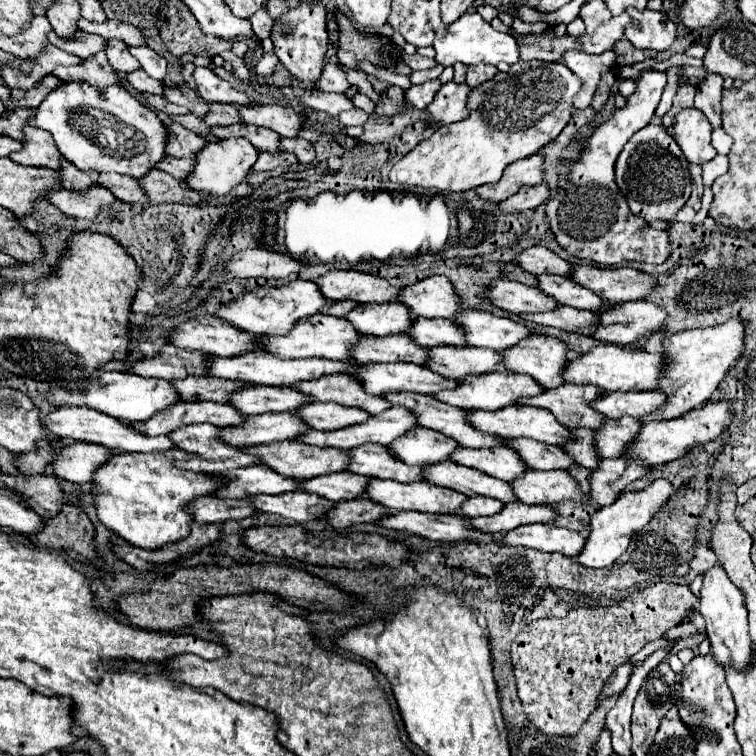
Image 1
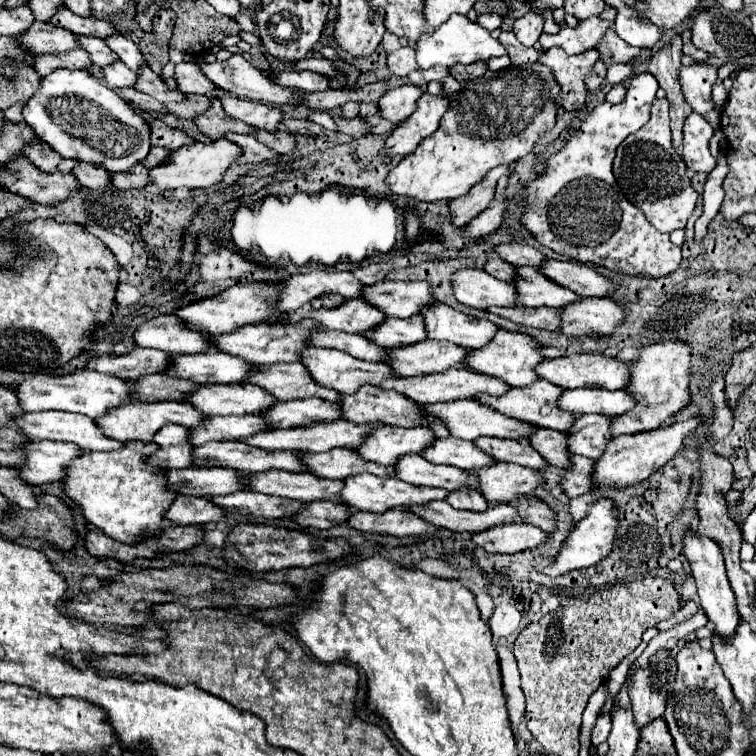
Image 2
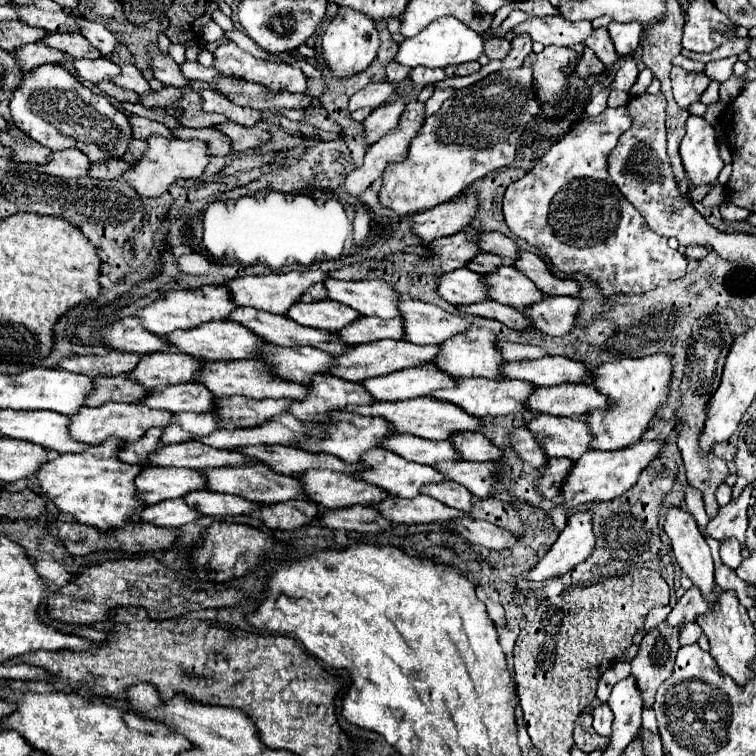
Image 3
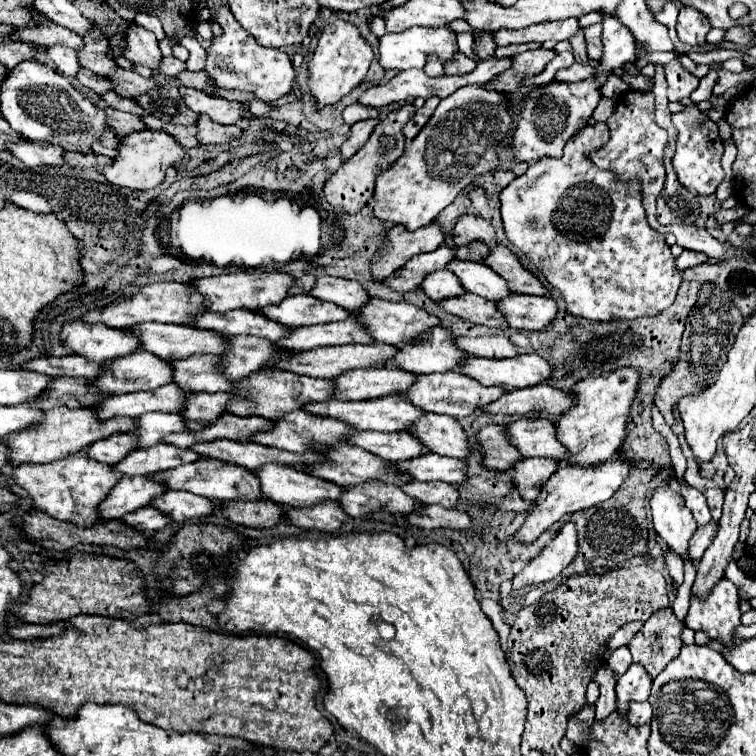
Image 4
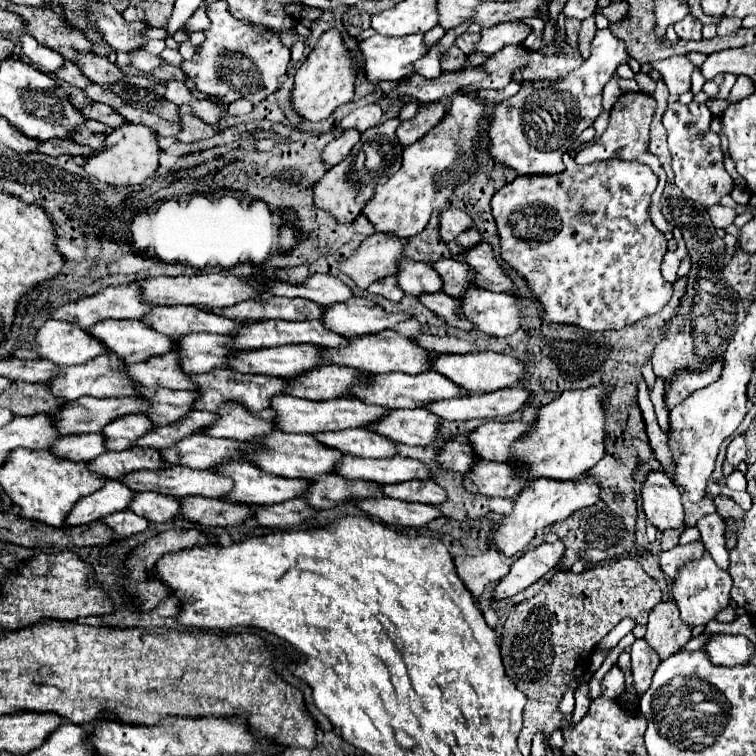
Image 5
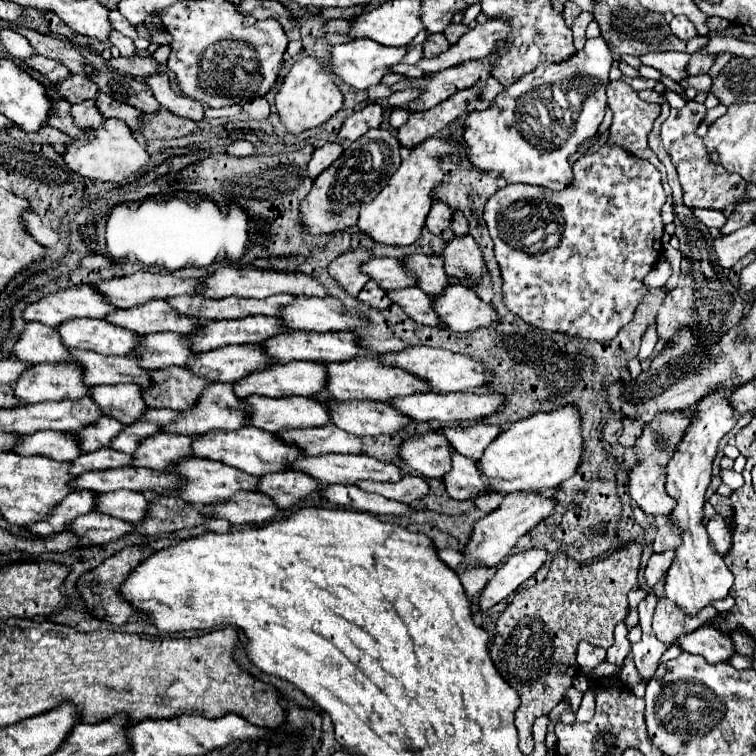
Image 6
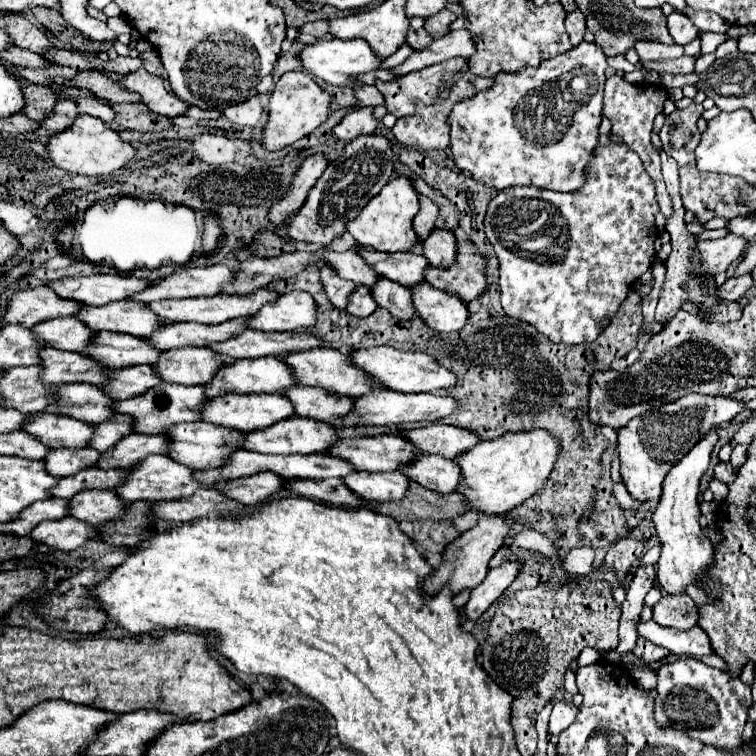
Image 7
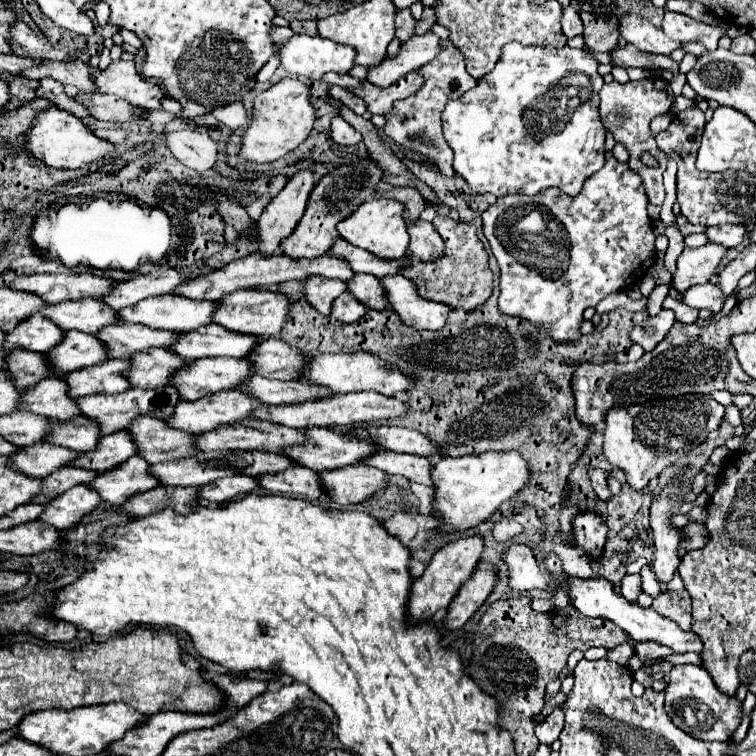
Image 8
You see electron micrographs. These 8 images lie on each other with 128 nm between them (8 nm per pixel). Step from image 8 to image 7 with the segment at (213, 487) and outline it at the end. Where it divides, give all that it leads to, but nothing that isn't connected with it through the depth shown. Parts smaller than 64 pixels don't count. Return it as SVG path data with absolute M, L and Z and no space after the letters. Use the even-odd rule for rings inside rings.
M258 472L246 478L228 480L228 484L218 492L244 506L258 506L258 502L268 500L282 486L284 480L280 476L272 476L272 472Z

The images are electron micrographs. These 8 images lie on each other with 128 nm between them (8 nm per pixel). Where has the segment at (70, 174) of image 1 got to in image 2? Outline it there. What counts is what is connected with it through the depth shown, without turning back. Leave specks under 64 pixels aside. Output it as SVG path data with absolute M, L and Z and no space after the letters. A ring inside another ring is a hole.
M34 140L30 144L24 146L24 156L28 156L28 160L32 160L32 164L36 164L36 168L44 170L44 172L72 172L72 168L76 166L74 160L66 160L56 156L56 152L52 152L52 148L48 148L48 144Z

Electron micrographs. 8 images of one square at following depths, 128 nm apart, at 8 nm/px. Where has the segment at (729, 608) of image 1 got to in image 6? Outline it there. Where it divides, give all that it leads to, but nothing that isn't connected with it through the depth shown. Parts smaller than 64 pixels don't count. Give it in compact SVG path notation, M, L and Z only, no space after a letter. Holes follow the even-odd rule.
M692 408L674 410L674 412L660 412L658 416L654 416L652 422L648 422L644 426L642 434L636 438L634 450L636 450L638 462L628 474L628 478L630 478L628 494L630 494L630 500L634 500L634 504L638 508L642 508L652 518L666 518L668 512L672 512L672 504L676 504L676 500L672 500L672 496L668 496L668 492L664 490L666 464L672 458L676 444L682 440L682 436L686 434L692 420L694 420Z

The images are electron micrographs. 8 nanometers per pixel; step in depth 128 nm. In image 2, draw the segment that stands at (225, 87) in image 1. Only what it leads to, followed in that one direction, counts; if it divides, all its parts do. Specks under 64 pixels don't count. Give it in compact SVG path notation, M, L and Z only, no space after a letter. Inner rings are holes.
M180 62L174 66L174 80L182 92L194 92L194 94L206 94L216 90L216 86L210 84L206 76L202 76L200 68L194 62Z

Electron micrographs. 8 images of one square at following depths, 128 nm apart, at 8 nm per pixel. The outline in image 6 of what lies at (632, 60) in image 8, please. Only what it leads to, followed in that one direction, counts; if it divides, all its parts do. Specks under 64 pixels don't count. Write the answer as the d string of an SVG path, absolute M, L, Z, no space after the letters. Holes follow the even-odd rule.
M700 52L692 54L692 56L690 56L690 62L688 62L688 66L686 66L686 74L688 74L688 76L706 74L706 72L710 70L710 66L714 64L714 60L716 60L714 54L708 54L708 56L704 56L704 54L700 54Z

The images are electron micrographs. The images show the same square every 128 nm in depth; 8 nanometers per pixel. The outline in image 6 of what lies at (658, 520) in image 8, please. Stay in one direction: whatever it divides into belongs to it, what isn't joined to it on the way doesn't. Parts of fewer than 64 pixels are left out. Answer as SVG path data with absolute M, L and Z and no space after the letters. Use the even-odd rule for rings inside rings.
M720 390L714 392L714 396L704 396L704 400L696 402L696 418L690 424L688 432L684 434L684 440L676 446L676 452L672 460L668 462L668 478L666 478L666 492L676 500L674 510L670 512L668 520L678 526L682 544L674 550L676 558L672 560L666 578L664 578L664 590L666 598L676 602L684 612L696 614L704 606L708 606L714 600L722 600L728 596L734 576L726 568L722 556L714 550L710 536L706 532L706 526L702 524L704 518L704 494L710 484L710 472L712 472L712 460L716 456L718 442L734 428L736 418L734 410L728 404L728 392Z

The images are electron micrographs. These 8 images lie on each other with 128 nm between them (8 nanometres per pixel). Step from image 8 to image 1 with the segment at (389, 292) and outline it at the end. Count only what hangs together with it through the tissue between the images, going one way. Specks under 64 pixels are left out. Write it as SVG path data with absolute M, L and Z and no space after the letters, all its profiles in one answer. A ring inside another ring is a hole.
M644 300L614 302L608 310L598 312L598 326L590 336L600 342L626 346L650 338L662 318L664 312Z

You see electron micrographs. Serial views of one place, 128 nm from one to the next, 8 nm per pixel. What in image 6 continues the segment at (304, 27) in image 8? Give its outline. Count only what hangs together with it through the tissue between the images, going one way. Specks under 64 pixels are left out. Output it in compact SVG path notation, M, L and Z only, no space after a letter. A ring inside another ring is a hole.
M330 20L324 24L324 32L338 32L338 34L348 34L350 20Z

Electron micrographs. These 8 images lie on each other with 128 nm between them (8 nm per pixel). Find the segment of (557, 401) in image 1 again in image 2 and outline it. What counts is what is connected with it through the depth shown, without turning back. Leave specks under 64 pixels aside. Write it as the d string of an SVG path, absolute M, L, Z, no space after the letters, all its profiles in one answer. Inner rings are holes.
M536 380L528 386L522 388L510 388L506 394L502 396L492 396L492 394L476 394L474 398L480 400L480 404L494 408L500 414L506 414L510 418L540 426L540 428L552 428L552 430L568 430L568 422L574 420L574 416L570 412L560 412L560 408L556 408L556 396L560 396L560 388L556 388L554 384L548 384L544 380Z

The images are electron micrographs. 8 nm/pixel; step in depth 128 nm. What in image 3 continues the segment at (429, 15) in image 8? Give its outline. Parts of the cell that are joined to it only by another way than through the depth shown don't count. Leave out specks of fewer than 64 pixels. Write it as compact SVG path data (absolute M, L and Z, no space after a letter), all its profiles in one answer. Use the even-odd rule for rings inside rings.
M486 38L484 40L484 54L492 58L504 58L510 50L510 42L504 38Z

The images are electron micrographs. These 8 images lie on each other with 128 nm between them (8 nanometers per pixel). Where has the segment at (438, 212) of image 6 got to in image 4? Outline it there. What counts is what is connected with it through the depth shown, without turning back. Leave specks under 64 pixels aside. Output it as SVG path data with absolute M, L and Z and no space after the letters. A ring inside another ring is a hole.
M464 214L456 220L456 224L452 226L452 240L454 240L454 246L464 246L472 240L484 240L488 242L488 246L492 246L496 240L496 232L494 228L480 216L474 216L474 214Z

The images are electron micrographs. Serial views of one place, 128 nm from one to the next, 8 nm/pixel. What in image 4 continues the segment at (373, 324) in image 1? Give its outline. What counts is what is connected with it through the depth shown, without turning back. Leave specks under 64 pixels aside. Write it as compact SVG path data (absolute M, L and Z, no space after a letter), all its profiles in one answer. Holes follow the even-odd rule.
M310 294L286 296L280 304L270 304L270 306L258 308L256 312L266 316L268 320L274 320L274 322L286 326L286 328L312 326L312 324L336 322L336 320L348 318L348 312L344 308L316 300Z

